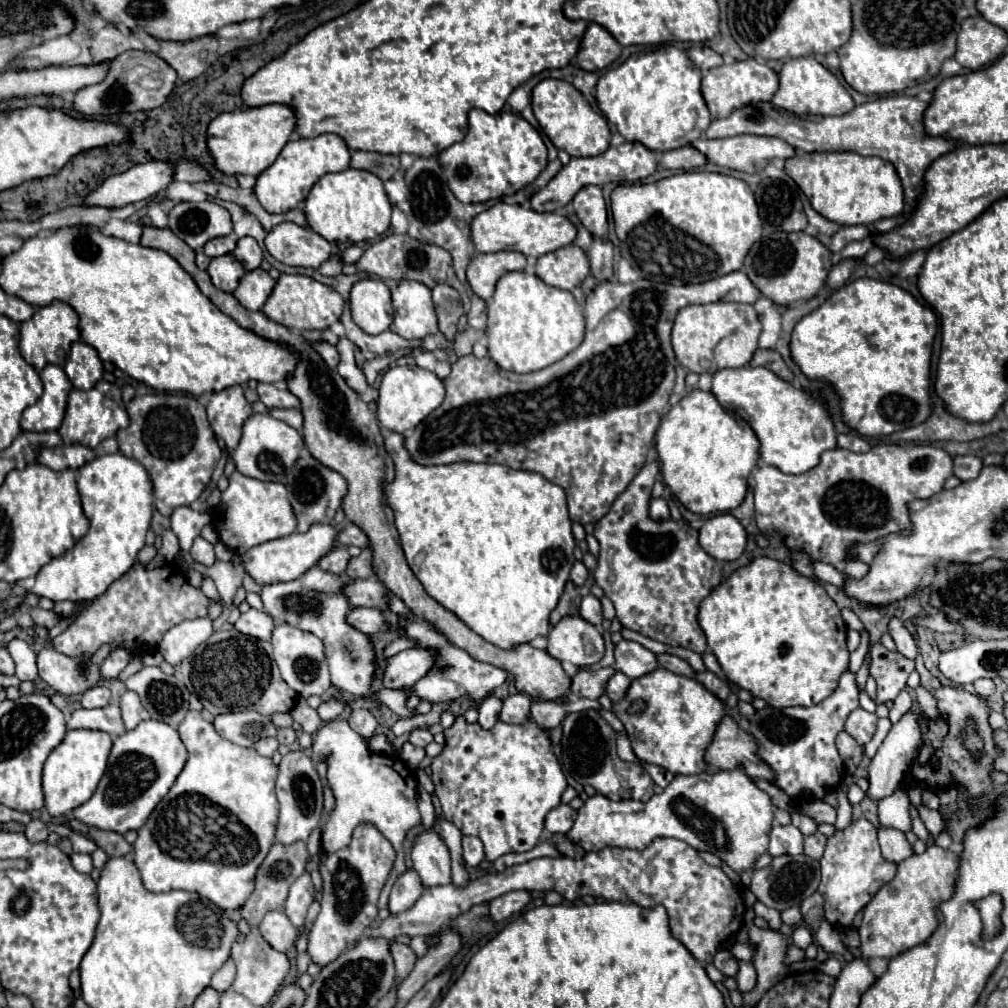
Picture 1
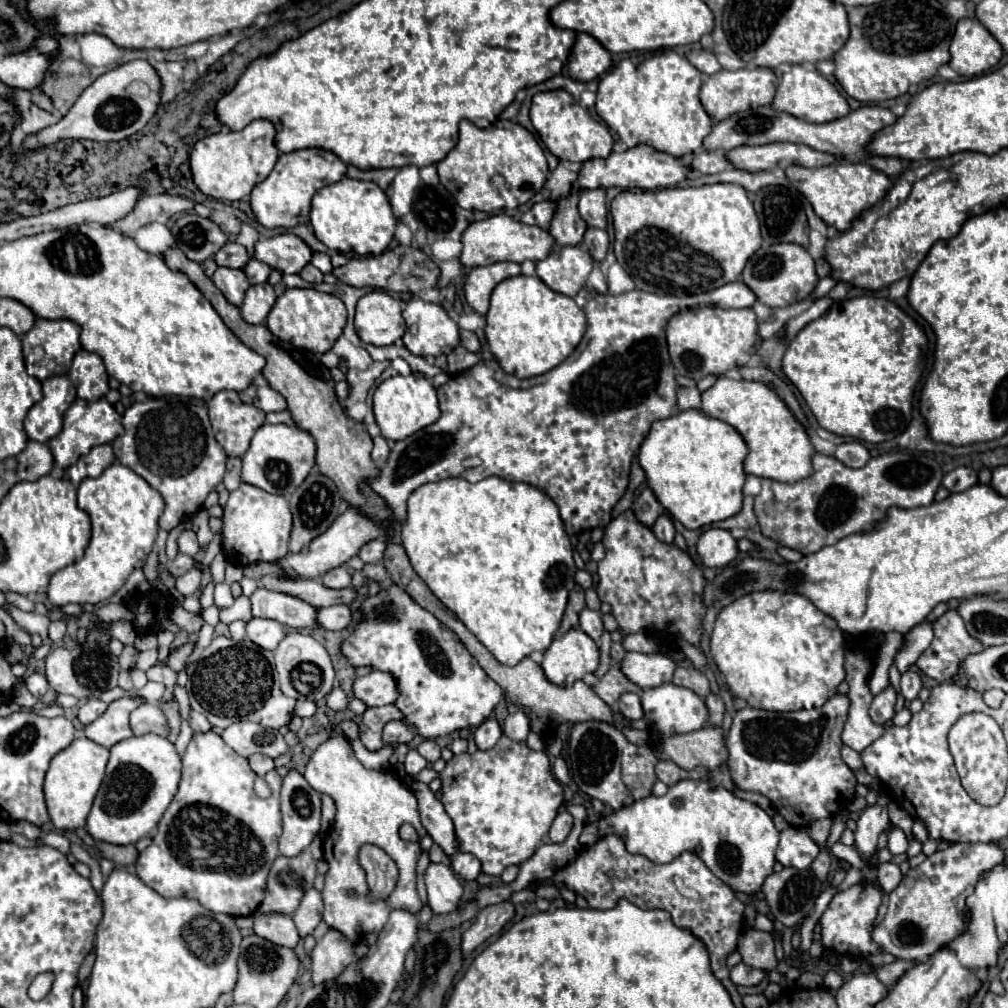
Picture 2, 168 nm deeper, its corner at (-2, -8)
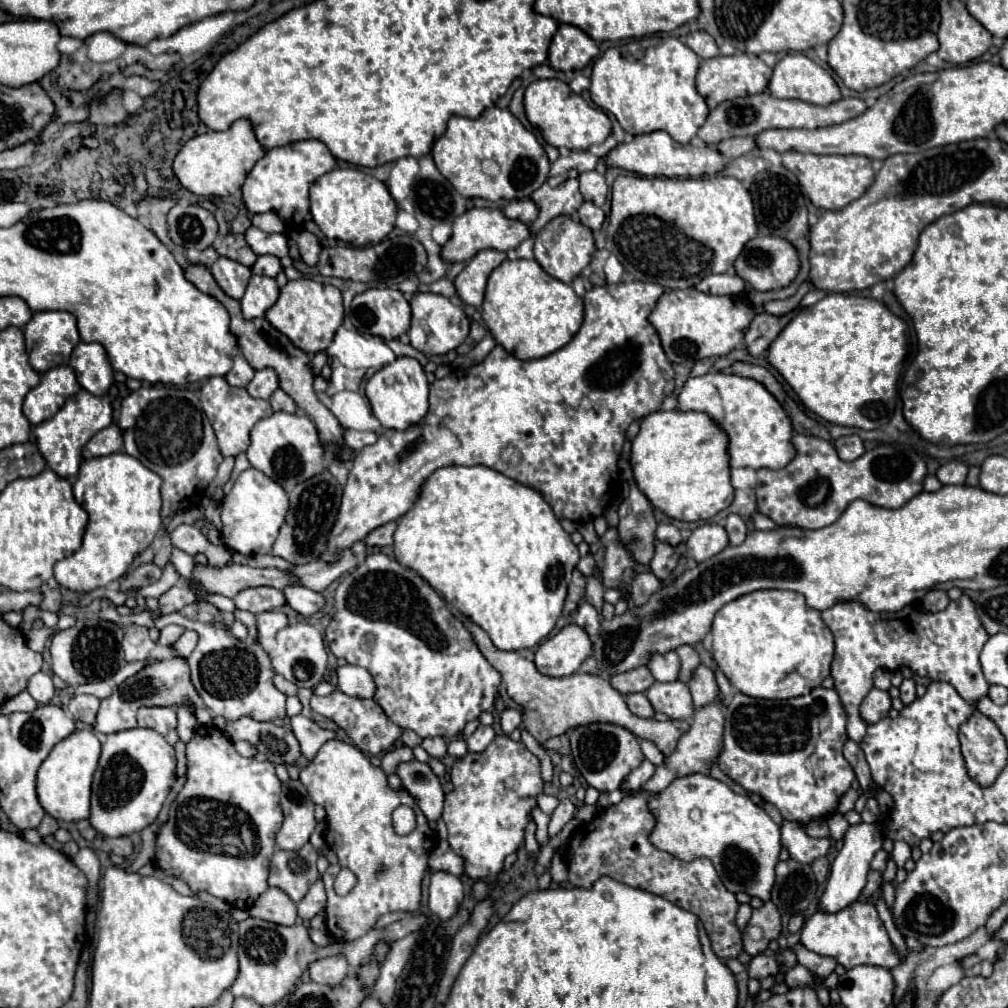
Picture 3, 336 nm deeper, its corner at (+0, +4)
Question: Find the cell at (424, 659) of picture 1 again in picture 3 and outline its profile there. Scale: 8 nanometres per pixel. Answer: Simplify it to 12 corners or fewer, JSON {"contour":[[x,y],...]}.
{"contour":[[356,665],[336,669],[338,689],[370,699],[372,675]]}

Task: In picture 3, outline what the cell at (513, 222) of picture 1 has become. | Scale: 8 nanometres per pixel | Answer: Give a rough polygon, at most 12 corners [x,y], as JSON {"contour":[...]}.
{"contour":[[498,209],[454,219],[440,257],[470,261],[478,251],[516,249],[530,233]]}

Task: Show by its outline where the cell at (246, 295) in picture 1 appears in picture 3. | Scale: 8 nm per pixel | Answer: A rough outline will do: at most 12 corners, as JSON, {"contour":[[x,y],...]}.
{"contour":[[252,275],[240,301],[246,319],[264,317],[278,299],[272,277]]}

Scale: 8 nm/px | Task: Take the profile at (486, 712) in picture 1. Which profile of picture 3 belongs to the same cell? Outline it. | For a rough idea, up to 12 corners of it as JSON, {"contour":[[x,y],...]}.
{"contour":[[480,727],[466,739],[470,753],[482,753],[494,729]]}

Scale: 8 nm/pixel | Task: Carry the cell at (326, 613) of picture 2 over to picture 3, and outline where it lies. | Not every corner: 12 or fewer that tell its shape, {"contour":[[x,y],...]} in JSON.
{"contour":[[300,585],[284,587],[286,605],[308,617],[324,597]]}

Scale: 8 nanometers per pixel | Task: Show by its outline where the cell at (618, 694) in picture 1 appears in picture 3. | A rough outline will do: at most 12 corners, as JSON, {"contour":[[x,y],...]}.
{"contour":[[644,693],[626,695],[628,709],[642,719],[652,719],[656,711]]}

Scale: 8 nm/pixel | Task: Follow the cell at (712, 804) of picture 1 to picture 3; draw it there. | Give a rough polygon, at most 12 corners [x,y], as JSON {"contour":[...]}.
{"contour":[[688,775],[650,807],[656,847],[708,857],[728,891],[770,899],[780,827]]}

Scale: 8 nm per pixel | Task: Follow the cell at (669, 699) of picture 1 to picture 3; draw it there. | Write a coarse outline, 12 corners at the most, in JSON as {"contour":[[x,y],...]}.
{"contour":[[654,683],[646,697],[658,713],[688,719],[688,685]]}

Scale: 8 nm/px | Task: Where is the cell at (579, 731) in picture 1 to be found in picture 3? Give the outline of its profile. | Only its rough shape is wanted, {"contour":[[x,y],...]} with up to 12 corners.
{"contour":[[612,723],[570,731],[588,785],[618,789],[644,761],[638,739]]}

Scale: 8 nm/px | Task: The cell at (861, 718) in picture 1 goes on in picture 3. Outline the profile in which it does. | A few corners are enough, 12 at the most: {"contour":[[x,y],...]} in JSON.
{"contour":[[858,601],[820,613],[834,635],[830,677],[862,741],[858,707],[876,669],[908,667],[976,703],[990,639],[976,603]]}

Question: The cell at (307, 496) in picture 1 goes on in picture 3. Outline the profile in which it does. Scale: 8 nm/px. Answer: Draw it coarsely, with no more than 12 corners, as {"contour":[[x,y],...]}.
{"contour":[[324,473],[290,493],[272,555],[292,565],[328,553],[342,487]]}

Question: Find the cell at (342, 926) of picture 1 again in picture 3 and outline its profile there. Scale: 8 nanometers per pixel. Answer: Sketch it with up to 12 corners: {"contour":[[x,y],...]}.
{"contour":[[342,955],[310,965],[314,983],[336,985],[350,973]]}

